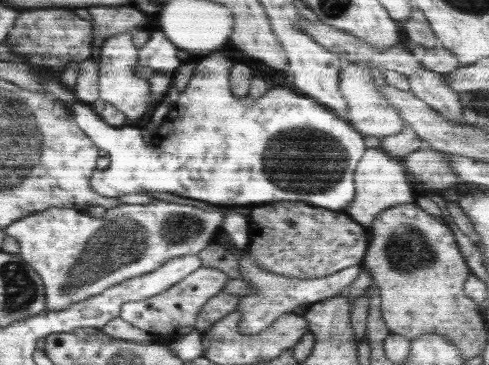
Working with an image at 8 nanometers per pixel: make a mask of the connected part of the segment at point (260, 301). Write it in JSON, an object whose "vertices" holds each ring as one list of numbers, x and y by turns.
{"vertices":[[247,250,243,252,239,260,239,270,241,270,241,279,245,279,253,288,257,289,256,293,240,296,235,310,241,312,241,321,239,321,239,332,243,335,257,334,269,327,269,324,275,322,275,319,283,314,297,314,295,310,301,305,311,306,314,303,323,301,327,297,333,297,337,293,341,293,347,289,357,277,359,277,359,269,361,265,352,265,347,269,341,269,333,275,327,277,315,277,315,279,291,279,291,277,283,277,283,275,275,275,271,271,259,269,259,265,253,261,251,253]]}

